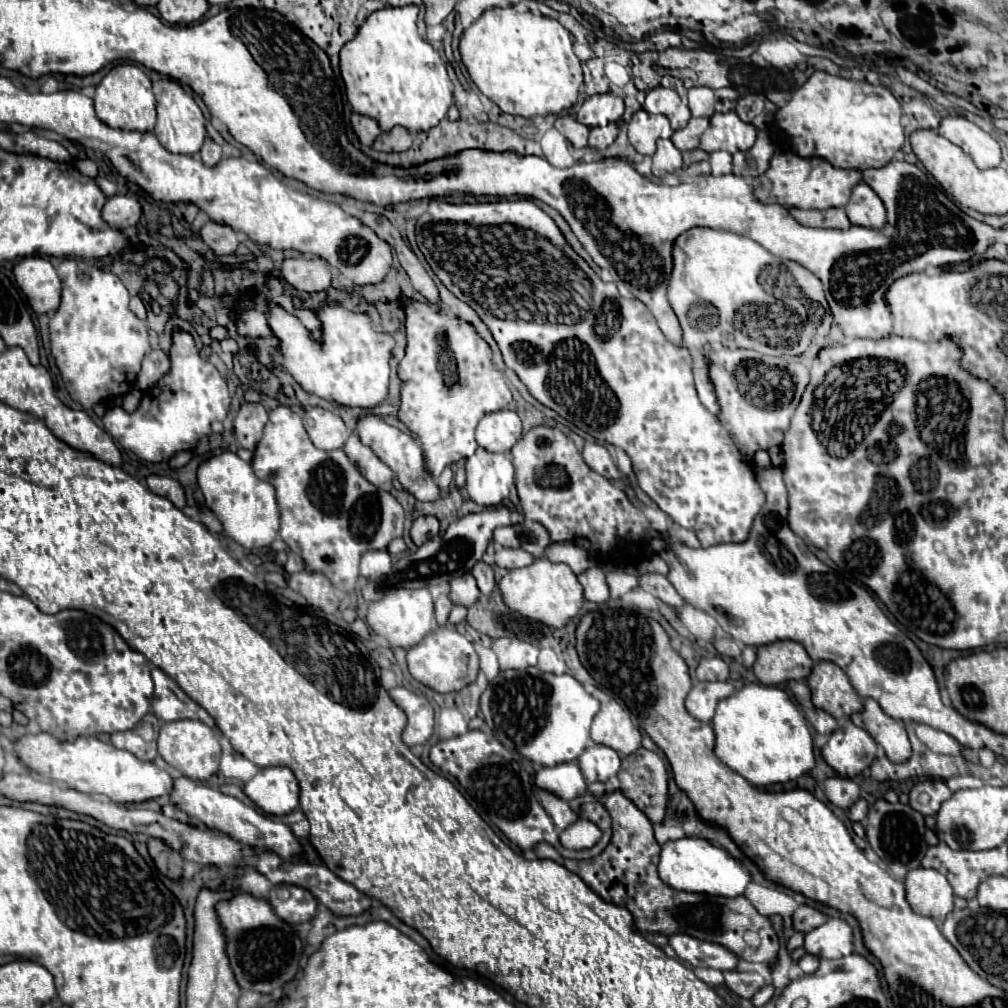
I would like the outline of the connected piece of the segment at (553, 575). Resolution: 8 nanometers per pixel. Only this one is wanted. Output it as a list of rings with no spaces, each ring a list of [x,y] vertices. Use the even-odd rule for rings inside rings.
[[[541,558],[525,568],[509,570],[501,578],[499,590],[503,594],[503,602],[513,612],[519,612],[525,618],[543,622],[545,626],[553,628],[563,628],[579,612],[583,604],[583,586],[577,582],[571,568],[565,564],[549,562],[547,558]]]

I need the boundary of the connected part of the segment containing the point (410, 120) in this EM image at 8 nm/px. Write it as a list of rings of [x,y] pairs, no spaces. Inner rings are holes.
[[[389,6],[385,10],[377,10],[377,14],[371,14],[369,22],[361,26],[357,38],[341,48],[341,76],[347,88],[347,100],[355,112],[377,120],[383,132],[389,132],[393,126],[403,126],[409,132],[431,130],[445,118],[453,104],[453,84],[447,76],[445,62],[439,52],[417,34],[417,12],[417,6]]]

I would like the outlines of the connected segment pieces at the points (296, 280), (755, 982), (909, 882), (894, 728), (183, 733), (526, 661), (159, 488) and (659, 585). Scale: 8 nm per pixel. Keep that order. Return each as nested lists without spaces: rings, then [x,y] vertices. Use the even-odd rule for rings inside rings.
[[[287,258],[283,262],[283,278],[299,292],[321,292],[327,290],[331,284],[331,272],[327,268],[327,264],[319,258],[311,258],[311,260],[295,260],[295,258]]]
[[[725,972],[725,984],[741,998],[751,998],[759,988],[765,986],[761,974],[753,972]]]
[[[911,870],[905,878],[905,890],[911,908],[921,916],[933,918],[935,922],[943,922],[953,910],[953,890],[947,878],[937,870]]]
[[[867,698],[865,710],[861,714],[853,714],[851,720],[865,732],[869,732],[879,746],[883,746],[891,762],[903,764],[911,758],[911,744],[903,722],[887,716],[875,700]]]
[[[175,720],[175,722],[165,722],[159,730],[159,754],[163,760],[181,770],[187,778],[191,780],[207,780],[219,770],[219,758],[221,758],[221,746],[217,732],[199,722],[199,720]]]
[[[497,638],[491,644],[491,650],[499,658],[501,670],[525,670],[529,666],[537,666],[537,656],[539,648],[535,648],[529,642],[517,640],[517,638]]]
[[[149,476],[149,478],[147,478],[147,488],[149,488],[153,494],[171,500],[179,510],[185,506],[185,490],[183,490],[183,486],[181,486],[177,480],[173,480],[173,478],[167,478],[167,476]]]
[[[641,574],[639,576],[639,586],[647,592],[651,592],[653,596],[657,596],[659,600],[663,600],[669,606],[675,606],[677,610],[685,604],[683,598],[677,594],[677,590],[673,588],[673,584],[661,576],[661,574]]]

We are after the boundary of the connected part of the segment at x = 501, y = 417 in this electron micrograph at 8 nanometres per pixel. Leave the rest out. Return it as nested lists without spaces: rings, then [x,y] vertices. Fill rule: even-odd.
[[[497,410],[481,418],[477,426],[477,444],[489,452],[509,452],[523,436],[523,424],[517,412]]]

